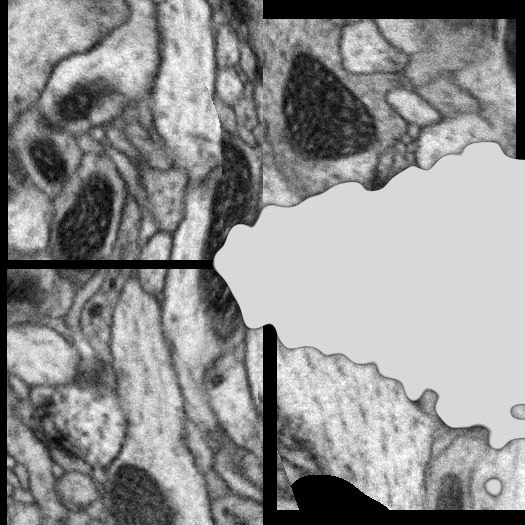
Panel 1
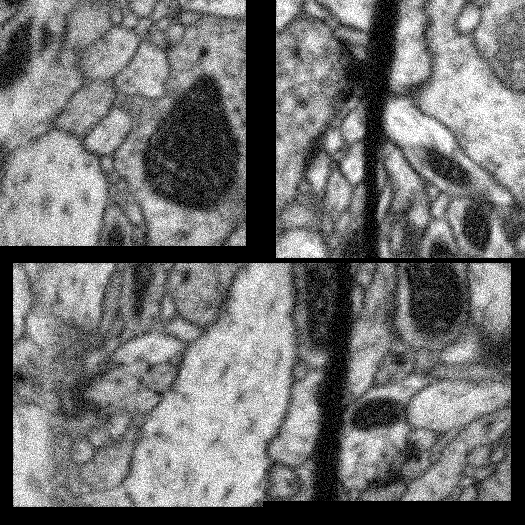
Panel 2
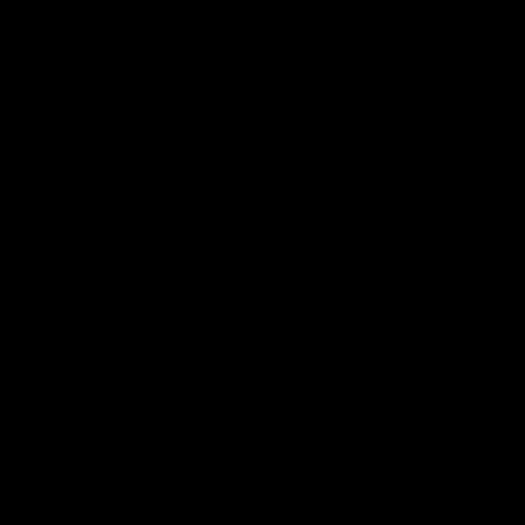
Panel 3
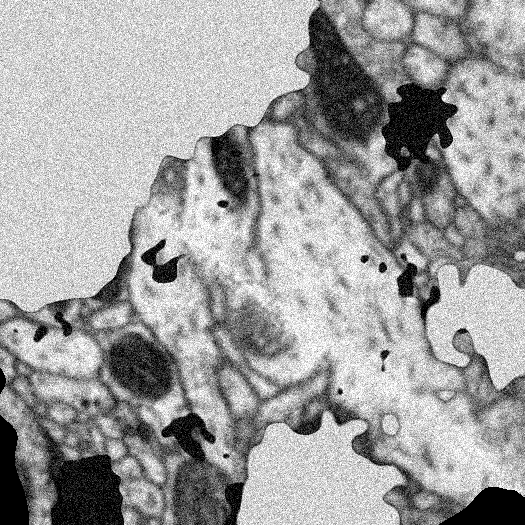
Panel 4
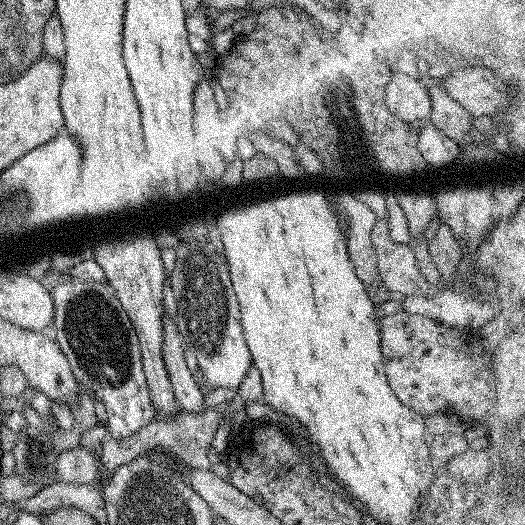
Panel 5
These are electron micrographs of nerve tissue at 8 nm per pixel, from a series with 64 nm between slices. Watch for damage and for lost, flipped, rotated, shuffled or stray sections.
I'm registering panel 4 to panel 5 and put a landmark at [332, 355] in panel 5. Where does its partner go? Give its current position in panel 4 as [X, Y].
[385, 323]

